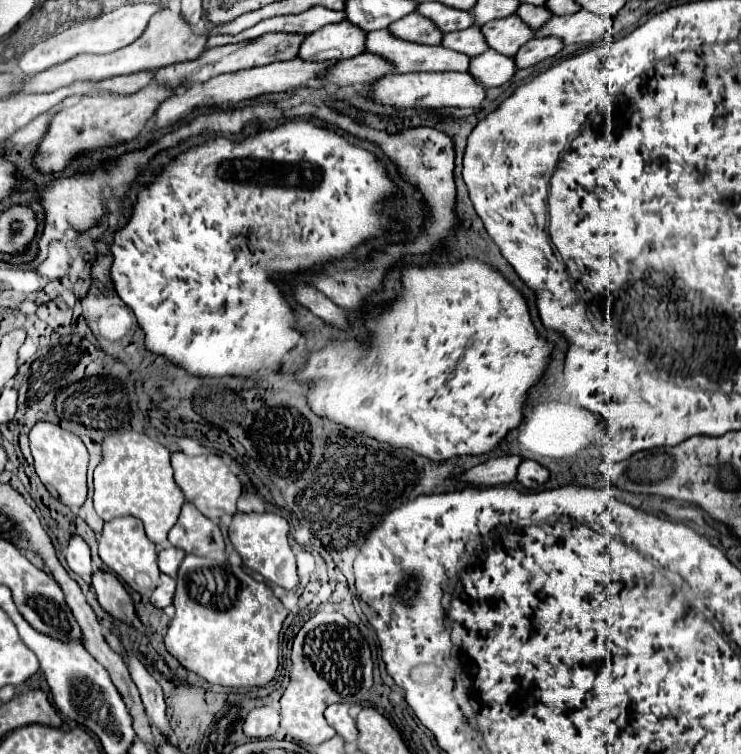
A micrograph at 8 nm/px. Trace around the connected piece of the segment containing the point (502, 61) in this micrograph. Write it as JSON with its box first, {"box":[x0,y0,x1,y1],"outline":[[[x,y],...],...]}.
{"box":[469,50,517,88],"outline":[[[487,50],[473,58],[469,72],[481,82],[485,88],[503,86],[517,72],[517,64],[511,56],[503,56],[497,50]]]}

